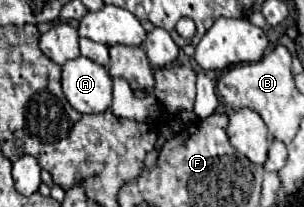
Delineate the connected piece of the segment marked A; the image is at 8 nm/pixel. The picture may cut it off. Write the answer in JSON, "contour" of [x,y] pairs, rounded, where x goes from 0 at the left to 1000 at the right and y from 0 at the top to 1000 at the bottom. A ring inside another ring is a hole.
{"contour":[[[280,271],[207,309],[201,425],[227,502],[266,551],[326,551],[365,512],[365,377],[352,338]]]}

